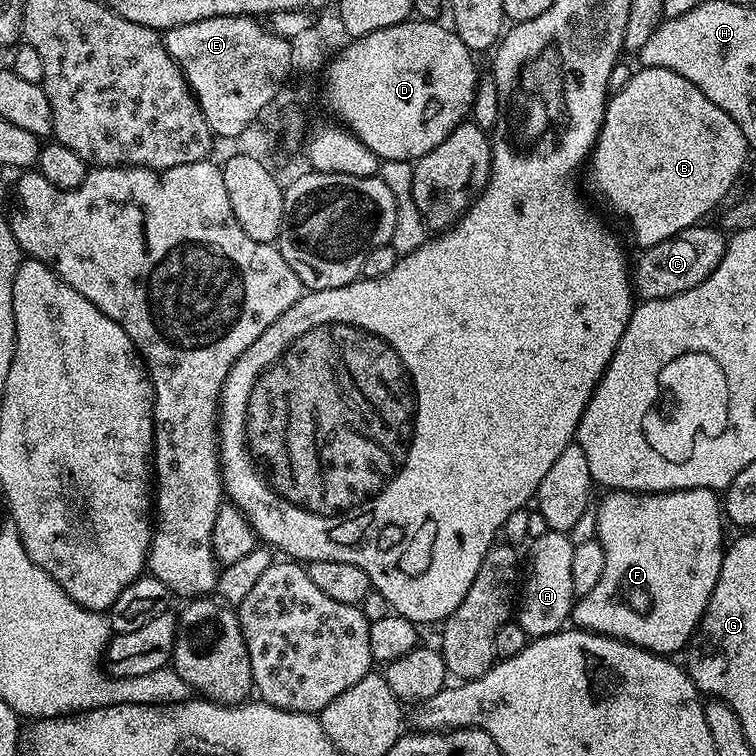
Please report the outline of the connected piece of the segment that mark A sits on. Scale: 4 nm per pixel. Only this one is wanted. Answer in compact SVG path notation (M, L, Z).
M550 530L541 538L531 541L528 547L530 550L528 556L526 552L526 564L529 566L527 572L525 569L522 578L514 620L522 626L522 630L525 630L531 639L536 639L561 631L571 615L576 596L573 586L575 545L567 533Z

